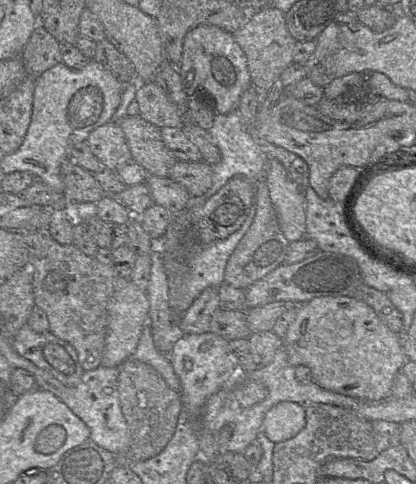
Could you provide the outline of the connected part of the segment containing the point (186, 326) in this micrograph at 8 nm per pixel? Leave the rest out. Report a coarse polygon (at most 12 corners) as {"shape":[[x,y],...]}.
{"shape":[[206,288],[179,317],[186,335],[210,332],[218,288]]}

